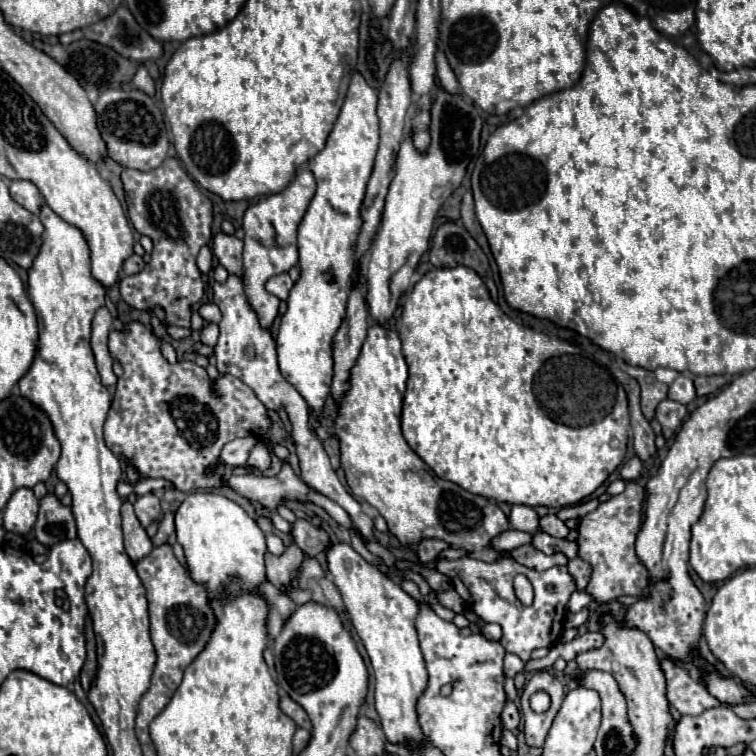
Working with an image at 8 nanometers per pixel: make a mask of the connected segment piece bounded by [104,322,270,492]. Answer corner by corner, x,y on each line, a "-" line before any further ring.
138,322
128,324
126,334
112,330
110,354
114,360
122,364
124,374
118,378
118,384
116,384
112,408
104,424
104,440
106,440
106,446
114,454
128,460
138,470
140,476
164,478
172,482
174,488
180,492
220,488
224,486
224,464
220,462
220,452
224,444
238,436
248,436
248,434
264,436
264,442
252,448
248,466
260,468
260,470
270,466
270,452
266,448
270,444
268,440
270,418
266,414
264,404
256,398
250,386
246,386
242,380
230,374
224,374
224,378
220,378
220,396
210,394
210,382
208,382
206,370
194,362
178,362
176,366
168,364
160,352
158,338

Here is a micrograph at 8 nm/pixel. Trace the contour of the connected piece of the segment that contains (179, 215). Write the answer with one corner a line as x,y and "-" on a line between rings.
166,158
160,168
154,168
150,172
140,170
122,170
122,184
124,184
124,198
128,204
128,216
134,228
140,234
146,234
154,242
152,260
146,264
146,268
133,276
124,276
120,280
120,294
126,304
140,312
152,312
156,306
164,308
166,320
174,326
188,328
191,322
192,306
200,302
204,296
205,284
200,276
200,270
196,268
196,256
202,246
210,244
212,240
212,202
208,196
204,196
192,178
186,174
186,170
180,166
178,158

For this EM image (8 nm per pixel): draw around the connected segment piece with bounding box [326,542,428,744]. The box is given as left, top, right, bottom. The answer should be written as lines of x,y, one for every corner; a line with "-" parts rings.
348,542
328,546
326,560
328,574
340,590
352,624
372,660
376,674
376,710
380,714
380,724
386,738
394,744
406,744
408,740
420,740
426,744
422,730
418,730
414,710
428,678
414,628
418,602
388,576
384,576
376,566
366,562

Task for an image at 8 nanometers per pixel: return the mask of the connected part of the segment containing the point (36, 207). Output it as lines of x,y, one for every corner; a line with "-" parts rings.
26,180
10,182
10,194
26,210
30,210
32,214
40,214
40,208
42,208
44,200
42,200
40,190
32,182
26,182

